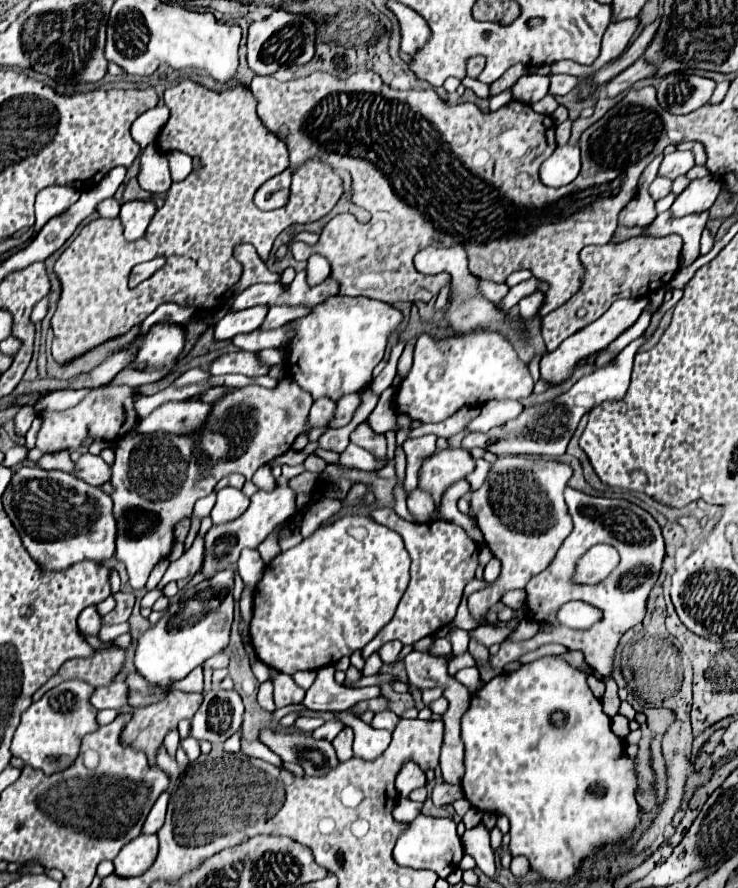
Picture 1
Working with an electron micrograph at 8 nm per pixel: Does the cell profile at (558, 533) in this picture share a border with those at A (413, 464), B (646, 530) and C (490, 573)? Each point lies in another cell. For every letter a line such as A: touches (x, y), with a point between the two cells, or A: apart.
A: apart
B: touches (563, 540)
C: touches (499, 570)

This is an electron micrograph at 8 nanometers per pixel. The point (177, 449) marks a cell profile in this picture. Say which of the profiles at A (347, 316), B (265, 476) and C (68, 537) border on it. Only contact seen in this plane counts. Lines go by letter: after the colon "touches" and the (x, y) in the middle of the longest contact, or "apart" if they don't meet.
A: touches (300, 387)
B: touches (259, 468)
C: touches (116, 525)

